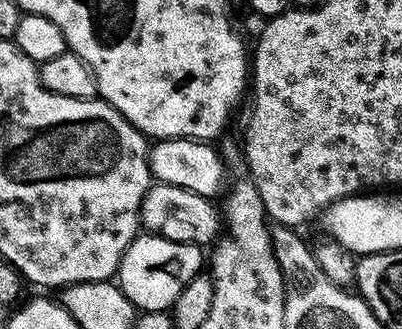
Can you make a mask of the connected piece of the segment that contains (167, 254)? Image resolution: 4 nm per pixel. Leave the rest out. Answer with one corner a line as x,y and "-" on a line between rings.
150,232
140,233
123,253
119,265
117,285
129,296
136,311
157,313
170,311
177,296
185,292
189,280
193,280
204,269
205,254
192,242
174,242

